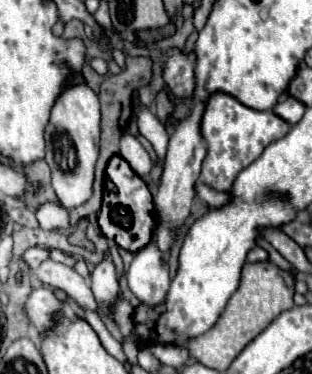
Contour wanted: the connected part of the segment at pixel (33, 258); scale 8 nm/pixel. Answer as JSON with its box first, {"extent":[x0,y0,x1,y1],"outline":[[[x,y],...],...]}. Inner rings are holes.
{"extent":[25,247,49,269],"outline":[[[31,247],[25,251],[25,261],[29,263],[31,269],[37,269],[41,265],[41,261],[49,259],[49,249],[43,249],[43,247]]]}

